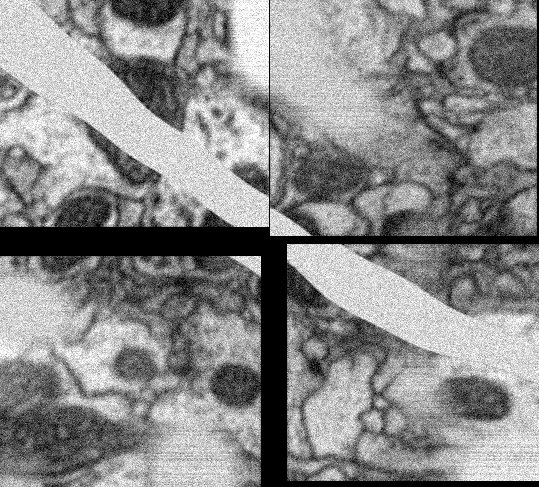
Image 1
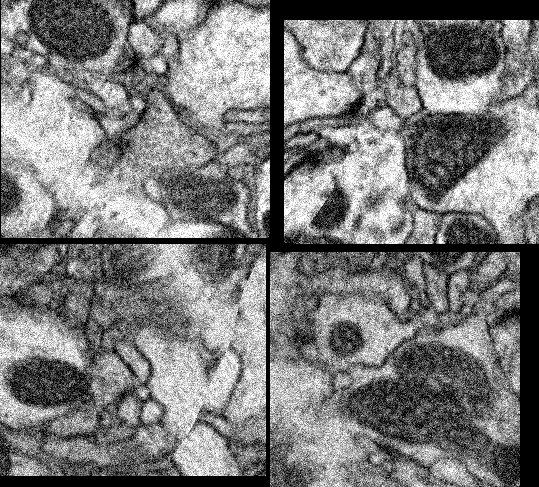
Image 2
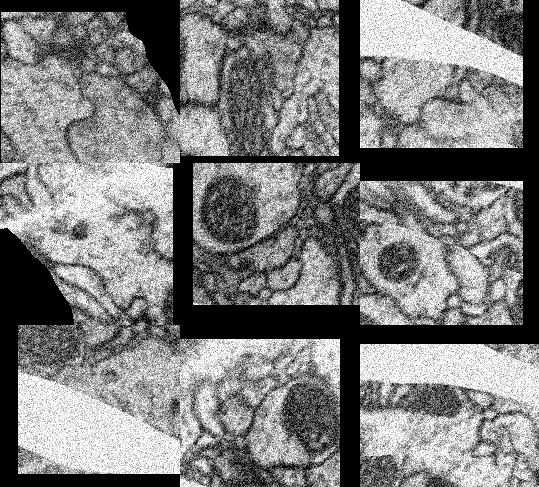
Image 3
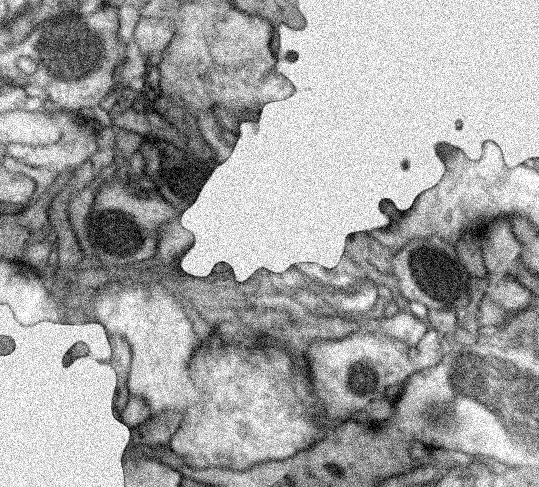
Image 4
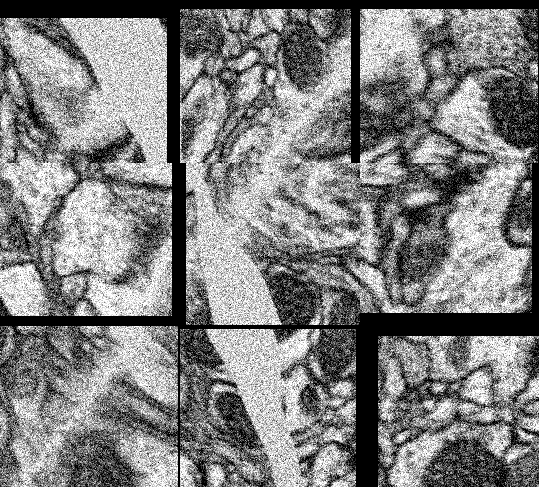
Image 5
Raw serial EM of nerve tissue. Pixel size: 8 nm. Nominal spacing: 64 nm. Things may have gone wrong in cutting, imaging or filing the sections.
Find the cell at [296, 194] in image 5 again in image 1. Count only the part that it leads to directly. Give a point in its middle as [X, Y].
[229, 154]

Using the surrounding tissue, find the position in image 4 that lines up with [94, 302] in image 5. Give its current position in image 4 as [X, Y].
[152, 397]

